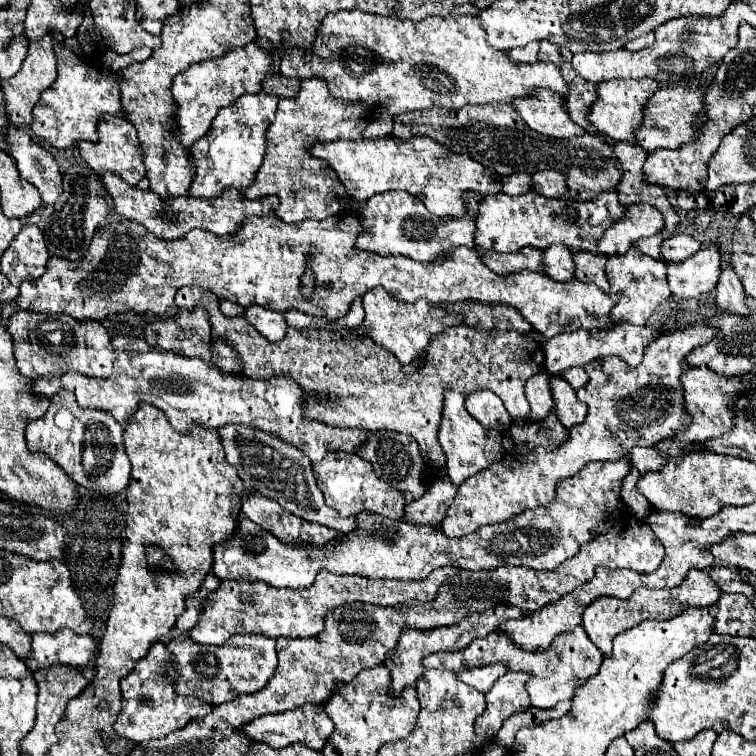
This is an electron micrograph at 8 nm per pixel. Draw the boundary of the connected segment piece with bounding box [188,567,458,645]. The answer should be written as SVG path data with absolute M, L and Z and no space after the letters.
M444 567L432 571L424 581L392 581L392 579L364 579L352 575L336 575L320 571L316 581L308 589L276 589L262 581L222 581L220 587L210 593L202 603L198 623L190 629L190 637L202 645L224 645L230 635L236 633L260 633L264 637L314 637L324 629L324 617L344 603L362 601L372 605L400 605L410 599L432 601L438 587L454 575L458 569Z

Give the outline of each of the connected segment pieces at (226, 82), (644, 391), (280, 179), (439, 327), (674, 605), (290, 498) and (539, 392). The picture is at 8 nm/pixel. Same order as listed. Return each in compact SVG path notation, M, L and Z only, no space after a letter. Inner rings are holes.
M250 43L246 47L232 49L224 57L206 61L206 63L196 63L188 67L188 71L180 73L172 81L172 99L176 103L174 119L176 119L176 139L182 143L184 149L190 151L192 143L200 137L206 135L210 129L210 123L214 121L216 113L222 107L228 107L234 103L240 95L244 93L258 93L262 87L262 79L272 75L272 51L258 47L256 43Z
M712 299L702 301L698 321L682 331L664 333L654 339L646 347L644 359L638 367L630 367L616 357L586 363L584 369L588 373L588 383L576 391L576 397L588 405L588 415L580 425L570 427L568 443L556 451L534 447L524 455L508 455L500 463L490 465L486 471L472 475L458 487L442 523L442 533L450 539L458 539L484 525L508 521L526 509L548 505L556 497L556 485L562 479L576 475L588 461L618 461L636 445L650 447L688 427L690 417L682 405L680 383L680 375L690 369L684 357L694 347L708 343L714 337L714 331L704 323L718 313L722 311Z
M304 79L300 91L292 99L280 99L276 119L268 129L268 151L252 181L252 187L240 191L246 199L276 195L280 205L276 215L286 223L304 219L326 219L344 209L348 197L336 173L322 159L314 159L308 151L314 143L334 139L360 139L368 125L368 111L360 103L334 99L322 79Z
M374 287L362 297L364 305L364 321L352 329L346 329L354 337L370 337L374 343L382 345L390 353L398 357L402 365L418 363L420 367L426 365L426 351L434 335L442 333L446 327L460 325L462 319L456 313L446 313L444 309L430 307L428 301L416 301L416 303L404 303L394 297L390 297L384 287ZM418 359L418 361L416 361Z
M692 569L686 575L686 579L684 579L684 583L680 587L662 589L654 597L650 597L648 589L636 589L628 599L616 599L616 597L600 597L600 599L596 599L592 603L592 607L586 607L582 627L586 629L592 643L604 655L610 655L612 653L612 639L618 633L636 627L644 619L660 619L662 621L662 619L672 619L672 617L680 615L688 607L712 607L720 599L720 593L722 593L720 587L710 579L710 575L706 571Z
M244 425L222 427L218 429L218 435L226 451L226 461L236 467L246 489L276 499L276 503L280 503L286 511L312 523L320 523L342 533L350 533L352 529L356 529L356 517L340 517L336 509L324 503L324 495L318 491L312 473L312 461L302 451L298 451L290 443L284 443L282 439L276 439L276 435L268 435L266 431Z
M542 371L540 375L534 375L532 379L528 379L526 399L530 403L530 413L528 413L526 419L522 419L522 423L540 421L540 419L544 419L552 411L554 403L552 403L552 397L550 397L548 373L546 371Z

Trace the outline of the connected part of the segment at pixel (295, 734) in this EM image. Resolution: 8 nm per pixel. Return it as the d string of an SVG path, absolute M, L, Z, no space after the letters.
M306 703L298 709L276 713L276 715L264 715L262 719L256 719L242 729L242 733L248 735L252 741L266 743L274 749L282 749L282 747L288 747L292 743L304 743L304 745L308 745L310 749L316 749L316 751L324 749L332 731L334 731L334 723L326 715L324 705L314 705L314 703Z

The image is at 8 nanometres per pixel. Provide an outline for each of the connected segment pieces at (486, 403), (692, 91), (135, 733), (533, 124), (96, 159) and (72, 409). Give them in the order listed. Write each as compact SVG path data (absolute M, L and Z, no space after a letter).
M480 389L480 391L466 395L464 405L468 413L488 429L496 429L504 433L512 425L512 417L508 415L502 401L492 391Z
M662 87L658 89L644 111L644 123L636 131L638 143L650 153L656 149L676 149L684 143L694 143L702 125L706 123L704 117L704 89L702 87Z
M154 643L150 653L144 659L140 659L140 663L136 663L134 671L120 681L122 711L114 723L114 731L120 737L130 739L134 743L142 743L148 739L162 739L168 733L182 729L186 723L190 723L190 719L198 719L208 713L210 705L206 705L204 701L196 697L176 695L174 683L164 677L164 671L170 669L168 659L170 659L170 653L166 645Z
M536 91L532 97L516 99L514 109L522 115L530 129L548 137L570 139L586 133L582 127L572 123L562 97L552 91Z
M104 115L98 123L98 141L96 143L76 143L82 161L92 167L98 175L104 175L106 171L112 171L120 175L128 185L138 185L146 177L146 169L142 163L142 147L138 141L138 133L132 123L128 123L124 117L116 115Z
M60 391L56 397L50 399L50 407L48 407L46 415L42 419L36 419L36 421L28 423L28 427L26 427L26 443L28 443L28 449L32 453L44 453L54 463L58 463L58 467L62 467L62 471L74 483L78 483L78 485L82 485L86 489L94 489L94 491L102 491L102 493L120 493L130 483L132 465L130 465L128 455L124 451L120 423L116 423L116 419L112 419L112 415L108 415L106 411L80 409L76 405L76 399L74 399L72 391Z

